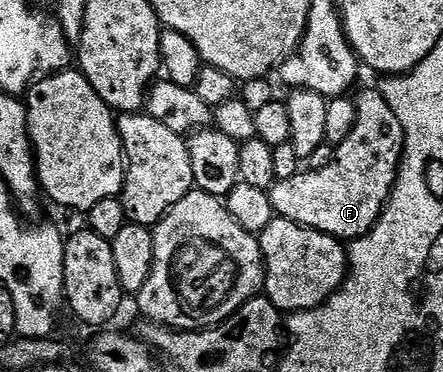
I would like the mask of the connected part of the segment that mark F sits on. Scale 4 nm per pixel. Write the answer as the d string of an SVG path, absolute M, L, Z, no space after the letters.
M377 88L357 94L355 107L357 120L353 124L353 132L349 132L349 136L345 136L345 140L334 147L335 158L329 168L322 168L321 171L308 169L289 180L279 180L269 191L278 217L293 224L308 226L317 232L325 232L340 240L360 238L375 227L377 220L383 215L383 207L391 199L391 189L394 188L395 181L399 179L399 166L403 162L403 129Z

